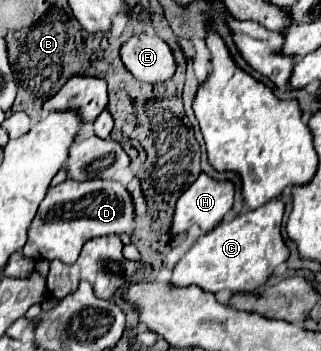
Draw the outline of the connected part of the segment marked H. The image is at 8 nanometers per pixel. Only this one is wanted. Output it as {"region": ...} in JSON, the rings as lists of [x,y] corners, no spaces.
{"region":[[[200,174],[198,180],[180,196],[174,210],[172,234],[186,232],[190,226],[212,230],[224,218],[234,204],[234,182],[214,180],[208,174]]]}

